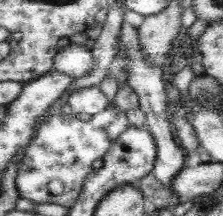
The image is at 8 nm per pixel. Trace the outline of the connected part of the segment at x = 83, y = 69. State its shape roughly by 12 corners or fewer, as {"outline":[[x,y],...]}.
{"outline":[[64,42],[55,70],[74,78],[92,72],[92,51]]}

